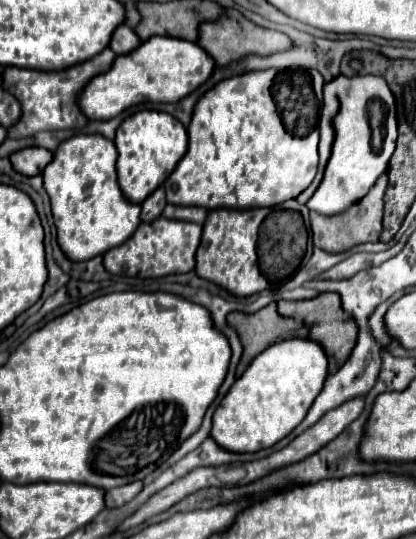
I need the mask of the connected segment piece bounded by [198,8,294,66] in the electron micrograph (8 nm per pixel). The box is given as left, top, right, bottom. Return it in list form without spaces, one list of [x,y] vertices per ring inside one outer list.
[[[234,8],[226,10],[226,14],[220,20],[216,20],[216,22],[204,22],[200,26],[200,40],[198,40],[198,44],[214,58],[214,62],[218,66],[228,66],[230,62],[240,60],[240,58],[244,58],[248,54],[268,56],[268,54],[274,54],[274,52],[284,52],[284,50],[294,46],[294,42],[286,34],[276,32],[276,30],[266,30],[266,28],[250,22],[248,18],[244,18]]]

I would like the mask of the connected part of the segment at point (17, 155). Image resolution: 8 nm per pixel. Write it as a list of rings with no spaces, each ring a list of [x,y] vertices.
[[[32,146],[32,148],[14,152],[10,156],[10,162],[16,172],[20,172],[24,176],[38,176],[38,174],[42,174],[44,166],[48,166],[48,162],[52,162],[52,152],[46,148]]]

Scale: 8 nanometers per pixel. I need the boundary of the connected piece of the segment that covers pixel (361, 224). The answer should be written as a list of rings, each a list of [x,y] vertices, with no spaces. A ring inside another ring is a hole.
[[[382,174],[376,184],[372,186],[372,190],[354,206],[350,206],[346,212],[336,214],[336,216],[322,216],[318,212],[310,212],[310,226],[312,226],[312,238],[314,244],[322,250],[328,252],[346,252],[356,244],[364,244],[368,242],[370,234],[374,232],[374,240],[378,238],[378,234],[382,232],[382,208],[384,208],[384,190],[386,190],[386,182],[388,176]]]

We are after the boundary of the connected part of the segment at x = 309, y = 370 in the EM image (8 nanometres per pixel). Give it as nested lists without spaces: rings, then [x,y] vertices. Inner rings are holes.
[[[292,338],[292,340],[282,340],[278,344],[272,344],[252,360],[248,370],[230,386],[228,394],[218,404],[212,416],[212,430],[210,430],[212,440],[224,450],[238,452],[238,454],[258,452],[262,448],[274,446],[278,440],[288,436],[304,420],[312,402],[320,394],[326,376],[328,376],[328,358],[324,350],[318,346],[318,342]]]

